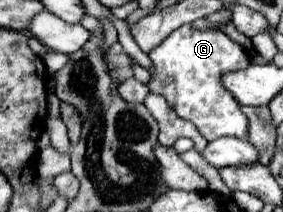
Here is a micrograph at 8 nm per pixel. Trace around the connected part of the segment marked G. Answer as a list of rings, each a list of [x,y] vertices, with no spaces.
[[[192,25],[172,31],[154,51],[148,55],[154,63],[150,91],[166,97],[178,117],[192,121],[206,141],[214,141],[224,135],[246,139],[248,121],[240,111],[236,99],[222,87],[220,73],[244,69],[250,63],[248,53],[220,29],[194,29]]]

